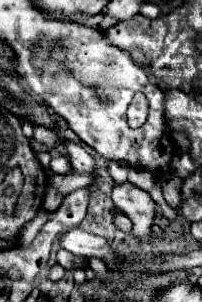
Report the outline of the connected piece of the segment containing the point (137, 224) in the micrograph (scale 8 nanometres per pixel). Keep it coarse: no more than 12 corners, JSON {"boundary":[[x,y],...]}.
{"boundary":[[114,183],[112,201],[146,237],[156,203],[134,183]]}

